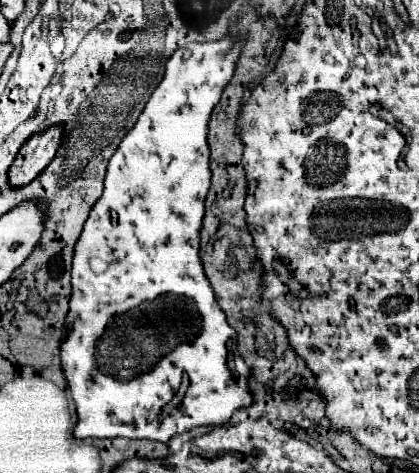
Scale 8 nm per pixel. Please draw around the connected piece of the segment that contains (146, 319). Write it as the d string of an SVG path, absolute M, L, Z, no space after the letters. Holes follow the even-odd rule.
M228 34L228 36L224 36L216 42L186 44L186 46L178 48L170 56L170 60L166 62L164 78L156 86L156 90L152 92L146 108L142 110L142 114L138 118L138 122L124 136L118 150L114 152L114 156L108 162L106 178L104 178L104 192L102 192L100 200L94 204L94 208L92 208L92 212L90 212L90 216L84 224L84 232L80 234L80 238L76 242L74 262L72 262L72 298L70 298L70 310L66 314L66 338L60 346L62 374L68 382L70 394L74 396L76 414L78 414L78 424L74 428L74 438L78 438L78 440L122 436L122 438L148 438L148 440L168 442L174 434L182 434L182 432L192 430L196 426L222 426L230 420L234 410L252 404L252 394L248 390L250 368L238 352L238 346L236 346L236 340L234 340L236 332L226 322L224 312L218 308L212 286L206 280L202 262L198 258L198 232L200 232L202 218L204 218L204 200L206 200L206 194L208 194L208 188L210 188L210 168L208 168L210 148L208 148L208 142L206 142L208 120L210 120L210 114L212 114L214 106L222 98L224 86L228 84L228 80L234 74L234 66L236 66L236 60L238 60L240 52L242 52L244 42L246 42L244 38ZM92 260L102 260L106 264L106 270L96 274L90 268ZM184 374L188 376L188 388L182 394L182 398L176 400Z

